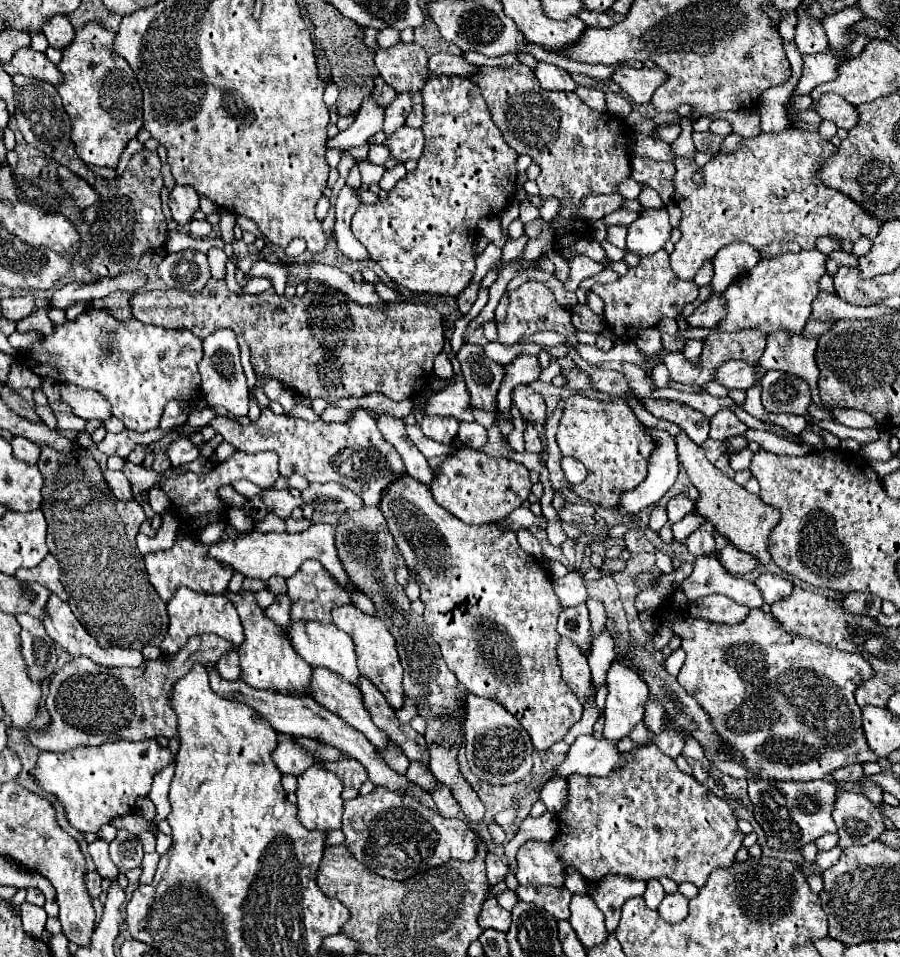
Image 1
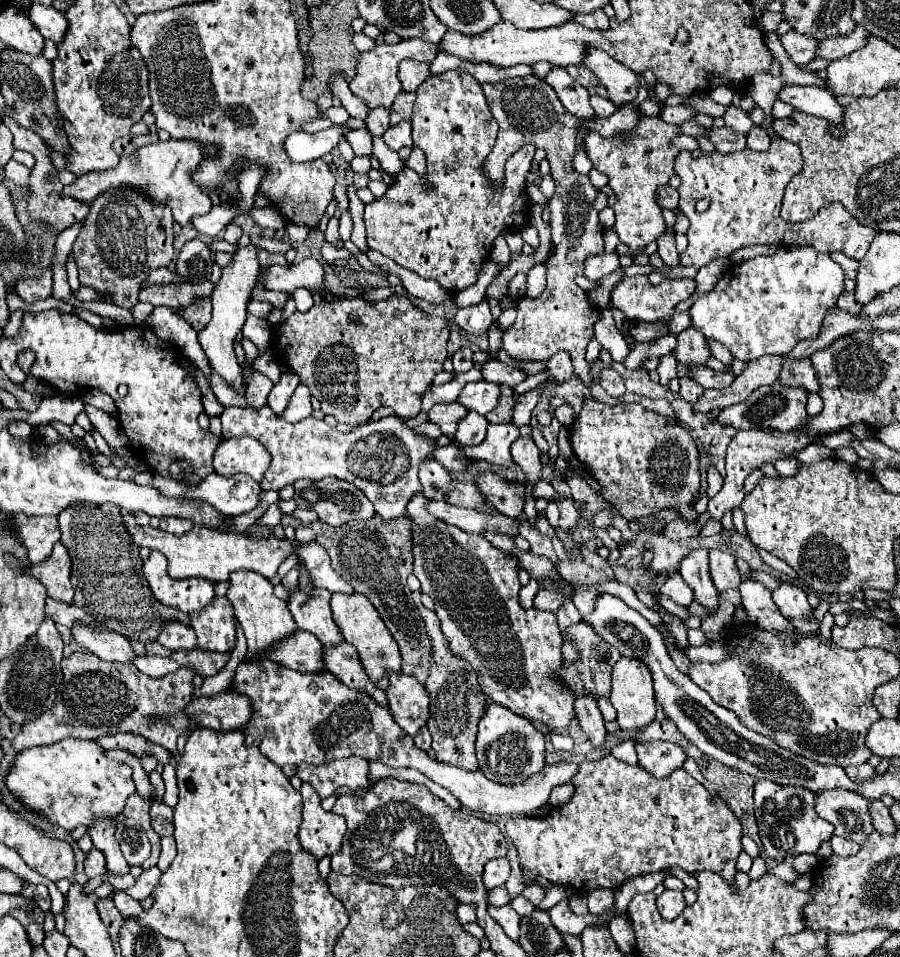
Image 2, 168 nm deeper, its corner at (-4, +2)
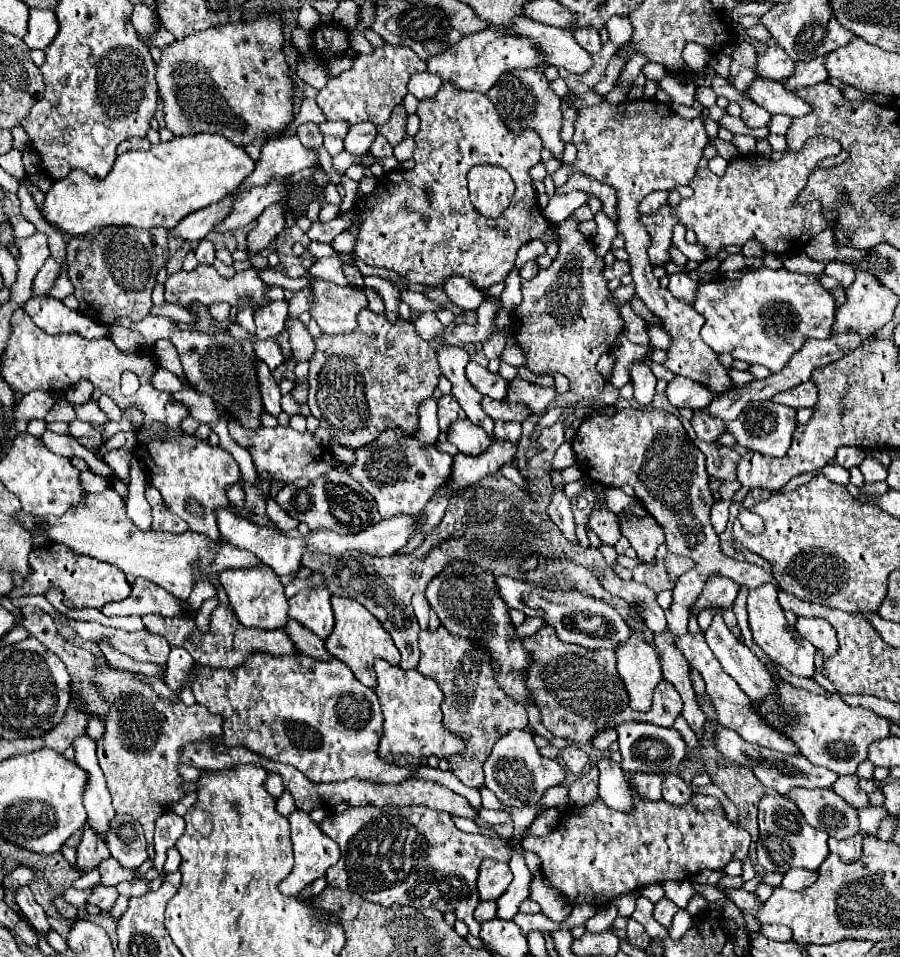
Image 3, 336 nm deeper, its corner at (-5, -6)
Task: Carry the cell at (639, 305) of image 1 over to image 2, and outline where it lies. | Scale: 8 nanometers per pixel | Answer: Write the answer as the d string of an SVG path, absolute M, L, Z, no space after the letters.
M636 275L636 277L624 277L614 289L612 289L612 305L620 307L620 311L624 311L624 315L630 321L658 321L666 315L672 315L674 307L688 299L696 289L696 283L692 279L678 279L678 281L662 281L660 285L652 285L648 281L648 277L644 275Z

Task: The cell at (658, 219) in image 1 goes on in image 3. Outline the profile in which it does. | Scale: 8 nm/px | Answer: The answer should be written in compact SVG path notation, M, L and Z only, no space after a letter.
M671 273L669 275L669 291L675 295L675 297L679 297L679 299L685 299L685 301L689 301L689 303L693 303L695 301L695 291L697 291L697 283L695 281L691 281L689 277L687 277L687 273Z

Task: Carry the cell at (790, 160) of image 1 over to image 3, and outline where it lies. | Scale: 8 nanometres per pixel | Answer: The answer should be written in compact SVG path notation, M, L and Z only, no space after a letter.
M813 137L809 139L809 143L805 145L803 151L795 153L795 151L787 151L787 155L781 161L773 161L773 159L765 159L765 157L737 157L733 161L729 161L727 171L723 177L711 173L709 169L699 169L693 179L691 179L691 187L693 187L693 197L691 199L683 199L679 203L677 209L669 209L667 205L661 207L659 211L655 211L653 215L641 215L643 225L647 227L649 235L651 235L651 247L649 247L649 261L653 265L663 265L667 261L667 247L671 245L671 227L675 223L683 223L687 229L693 229L697 233L697 243L705 247L705 255L715 257L723 247L743 247L747 241L755 239L759 243L765 245L765 253L773 253L773 255L785 255L791 251L791 255L797 255L801 251L801 247L813 239L815 235L819 235L825 229L837 229L835 223L829 223L823 213L821 213L821 205L817 201L807 203L807 205L799 205L795 207L793 201L799 195L799 192L807 184L808 178L819 165L819 161L828 157L835 157L841 153L841 145L835 139L829 137Z

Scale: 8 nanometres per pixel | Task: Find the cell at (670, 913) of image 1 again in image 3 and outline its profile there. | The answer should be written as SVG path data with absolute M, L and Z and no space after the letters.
M663 897L661 901L657 901L655 903L655 909L653 909L653 917L663 925L663 927L671 927L671 921L673 921L673 915L679 911L679 907L671 901L671 899L667 899L667 897Z

